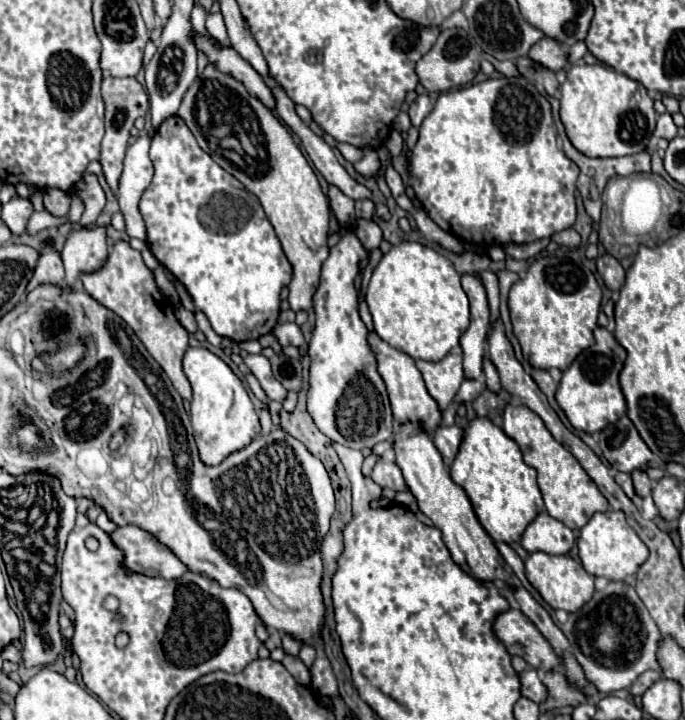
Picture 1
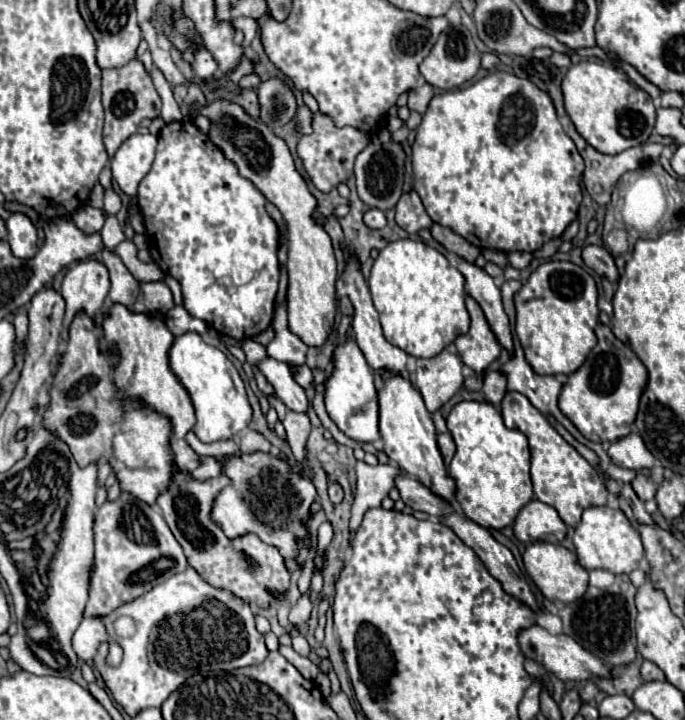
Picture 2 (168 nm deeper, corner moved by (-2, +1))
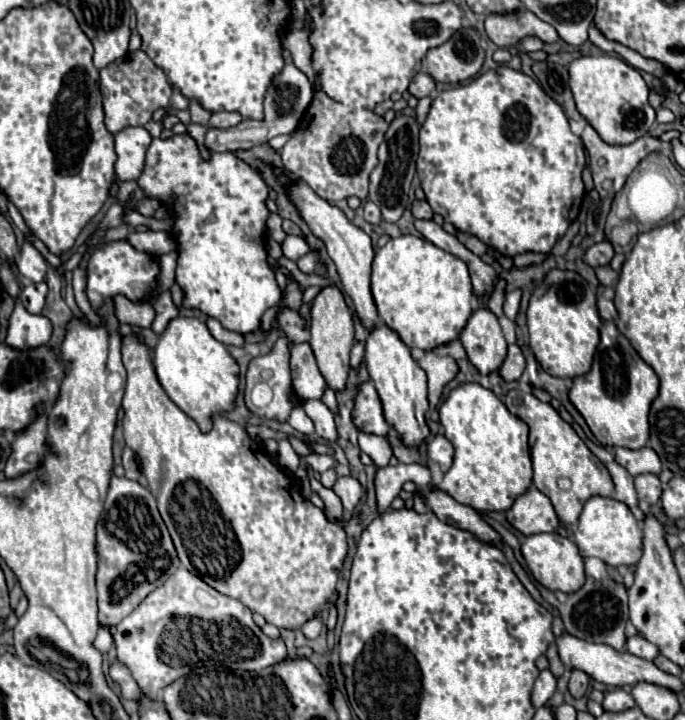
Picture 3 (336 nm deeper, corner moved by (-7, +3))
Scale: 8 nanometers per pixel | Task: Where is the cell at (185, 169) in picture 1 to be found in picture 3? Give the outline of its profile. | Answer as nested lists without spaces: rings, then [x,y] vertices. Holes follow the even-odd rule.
[[[174,134],[164,140],[152,140],[138,186],[146,198],[158,200],[174,218],[170,234],[178,250],[176,282],[184,292],[182,306],[196,308],[206,316],[216,318],[226,330],[238,334],[256,332],[260,328],[262,314],[282,298],[276,274],[268,264],[266,222],[270,210],[266,206],[268,188],[264,180],[232,152],[210,152],[210,158],[204,160],[198,150],[198,142],[190,134]]]

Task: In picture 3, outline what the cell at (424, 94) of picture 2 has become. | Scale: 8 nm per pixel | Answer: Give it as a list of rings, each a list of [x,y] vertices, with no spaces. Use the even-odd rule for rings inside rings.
[[[420,72],[418,76],[414,76],[414,80],[412,80],[410,88],[408,88],[408,92],[414,98],[418,98],[418,100],[426,98],[426,96],[432,96],[434,90],[436,90],[436,82],[428,74],[424,74],[424,72]]]

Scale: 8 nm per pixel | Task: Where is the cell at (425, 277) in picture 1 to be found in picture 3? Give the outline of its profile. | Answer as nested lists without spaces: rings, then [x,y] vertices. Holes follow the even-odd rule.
[[[410,234],[390,238],[388,244],[376,252],[372,264],[372,294],[376,300],[378,316],[390,330],[400,336],[408,348],[418,346],[422,350],[434,350],[448,344],[450,340],[458,338],[472,314],[472,282],[466,264],[442,248],[430,244],[428,240]]]

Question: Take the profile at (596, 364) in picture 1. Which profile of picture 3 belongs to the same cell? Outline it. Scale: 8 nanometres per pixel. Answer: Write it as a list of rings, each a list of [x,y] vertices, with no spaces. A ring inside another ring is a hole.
[[[604,322],[600,328],[600,344],[594,356],[592,370],[576,376],[570,390],[570,402],[582,414],[592,434],[604,448],[624,446],[642,448],[648,442],[648,410],[658,396],[656,372],[638,356],[628,338],[618,332],[614,322]]]

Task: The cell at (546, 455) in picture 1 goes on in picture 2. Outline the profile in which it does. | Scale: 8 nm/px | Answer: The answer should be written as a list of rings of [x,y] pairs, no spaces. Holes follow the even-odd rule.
[[[507,392],[501,400],[501,414],[507,428],[521,430],[531,446],[531,482],[535,496],[553,506],[567,526],[577,526],[587,506],[603,506],[607,488],[597,470],[547,422],[547,418],[519,392]]]

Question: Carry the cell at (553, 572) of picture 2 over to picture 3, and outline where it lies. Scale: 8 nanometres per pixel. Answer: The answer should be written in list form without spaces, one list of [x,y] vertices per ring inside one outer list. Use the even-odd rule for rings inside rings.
[[[532,534],[522,542],[522,554],[524,560],[532,572],[532,576],[548,590],[572,594],[582,588],[586,574],[584,574],[584,558],[580,556],[576,544],[560,534]]]

